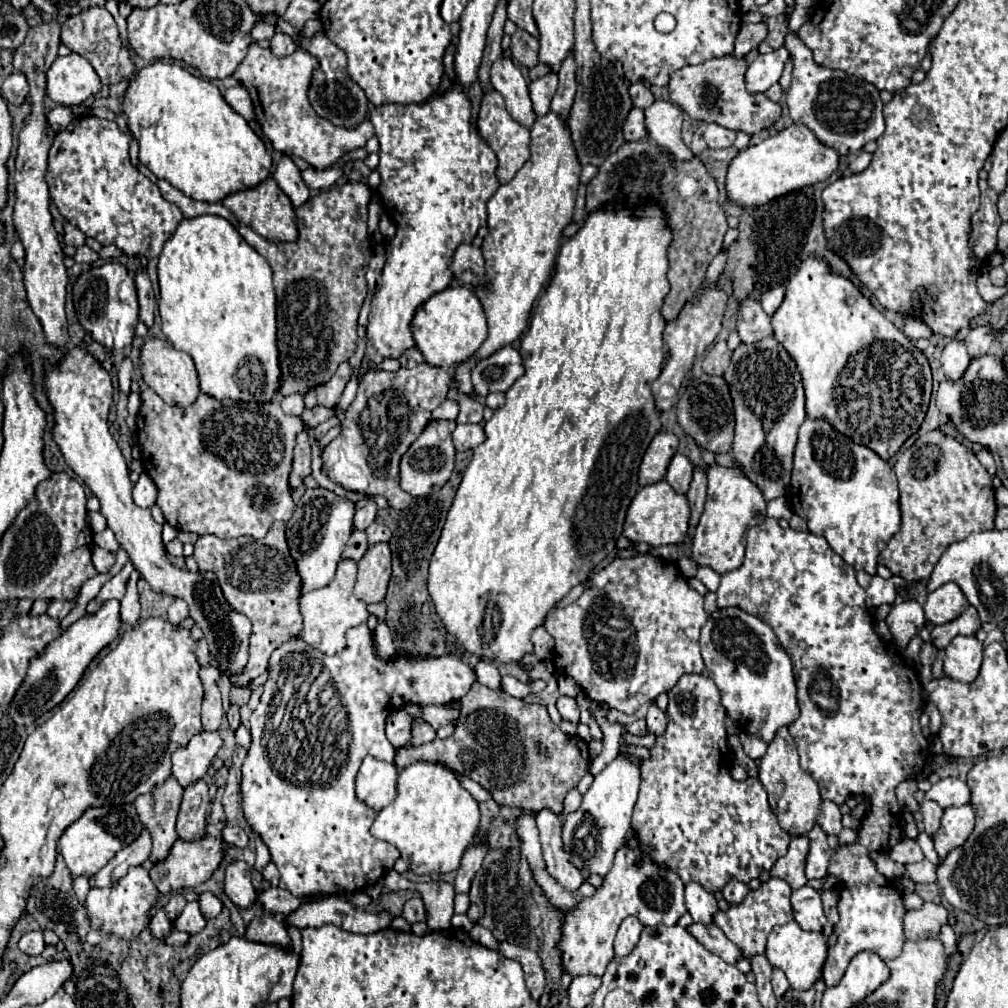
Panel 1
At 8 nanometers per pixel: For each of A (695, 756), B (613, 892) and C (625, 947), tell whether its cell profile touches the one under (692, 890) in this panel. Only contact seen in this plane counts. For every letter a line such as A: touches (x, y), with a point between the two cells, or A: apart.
A: touches (700, 885)
B: touches (684, 898)
C: apart

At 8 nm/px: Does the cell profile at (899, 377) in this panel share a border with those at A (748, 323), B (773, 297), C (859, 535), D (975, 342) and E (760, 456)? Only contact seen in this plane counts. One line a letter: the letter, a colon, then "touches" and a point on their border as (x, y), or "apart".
A: touches (771, 326)
B: touches (781, 303)
C: touches (847, 437)
D: apart
E: touches (796, 369)

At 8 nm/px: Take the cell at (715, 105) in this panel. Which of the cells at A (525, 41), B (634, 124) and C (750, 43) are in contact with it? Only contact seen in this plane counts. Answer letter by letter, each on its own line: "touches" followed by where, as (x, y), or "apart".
A: apart
B: apart
C: touches (738, 57)

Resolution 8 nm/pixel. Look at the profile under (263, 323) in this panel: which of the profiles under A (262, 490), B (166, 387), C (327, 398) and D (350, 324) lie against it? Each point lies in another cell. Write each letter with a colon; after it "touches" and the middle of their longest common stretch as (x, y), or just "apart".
A: touches (237, 399)
B: touches (190, 357)
C: apart
D: touches (271, 278)

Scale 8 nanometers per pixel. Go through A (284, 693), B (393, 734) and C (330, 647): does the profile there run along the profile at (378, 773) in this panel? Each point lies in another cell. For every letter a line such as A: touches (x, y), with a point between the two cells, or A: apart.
A: touches (356, 776)
B: apart
C: apart

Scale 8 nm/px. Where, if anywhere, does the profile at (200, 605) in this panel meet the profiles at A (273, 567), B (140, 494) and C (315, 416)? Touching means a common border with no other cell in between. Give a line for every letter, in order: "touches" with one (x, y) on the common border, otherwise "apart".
A: touches (237, 612)
B: touches (135, 500)
C: apart

